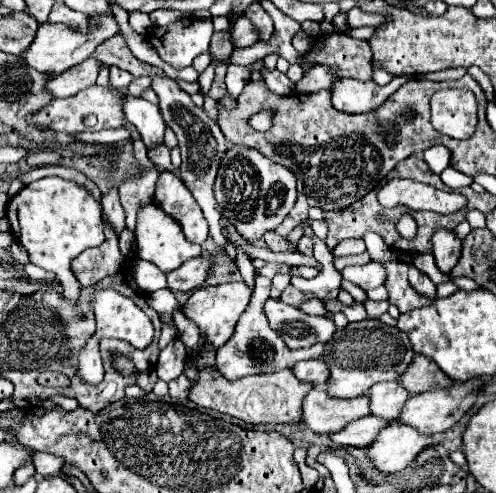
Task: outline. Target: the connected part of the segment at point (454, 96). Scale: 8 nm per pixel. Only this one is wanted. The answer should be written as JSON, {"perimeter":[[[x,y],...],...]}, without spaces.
{"perimeter":[[[446,89],[432,97],[432,125],[438,133],[468,139],[476,127],[476,99],[468,89]]]}

